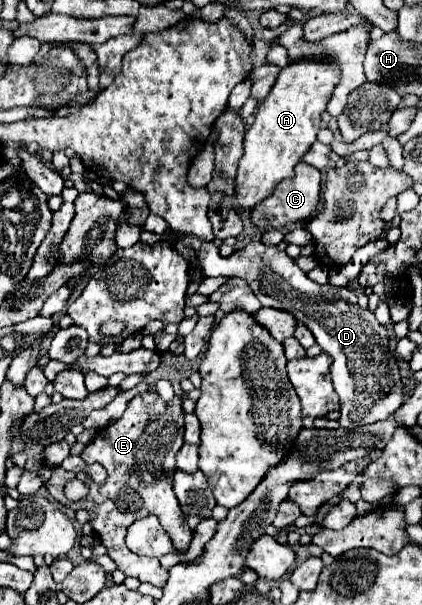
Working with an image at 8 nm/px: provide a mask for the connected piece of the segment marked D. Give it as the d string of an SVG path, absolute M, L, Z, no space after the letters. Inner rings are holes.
M186 233L174 235L186 245L192 245L204 277L244 279L264 307L284 309L292 313L298 323L304 323L312 331L316 343L334 359L330 375L334 389L340 395L342 417L338 419L338 423L342 427L352 429L358 425L388 419L396 413L396 409L400 409L400 405L404 403L404 385L400 381L398 361L388 349L386 327L378 325L374 313L362 309L356 303L354 295L348 297L348 291L344 289L332 285L322 287L314 283L286 251L280 251L276 245L266 245L262 237L254 237L248 245L244 245L240 251L234 251L230 257L222 257L212 241L198 239L196 235L190 237Z

